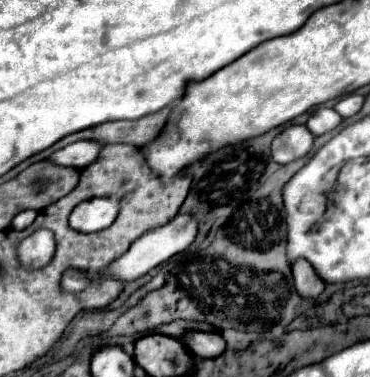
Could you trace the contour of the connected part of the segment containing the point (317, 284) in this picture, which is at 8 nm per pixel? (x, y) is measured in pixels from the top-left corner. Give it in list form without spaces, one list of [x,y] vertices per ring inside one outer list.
[[[305,259],[293,263],[293,279],[295,289],[303,299],[317,299],[325,289],[325,283],[315,275],[313,267]]]

